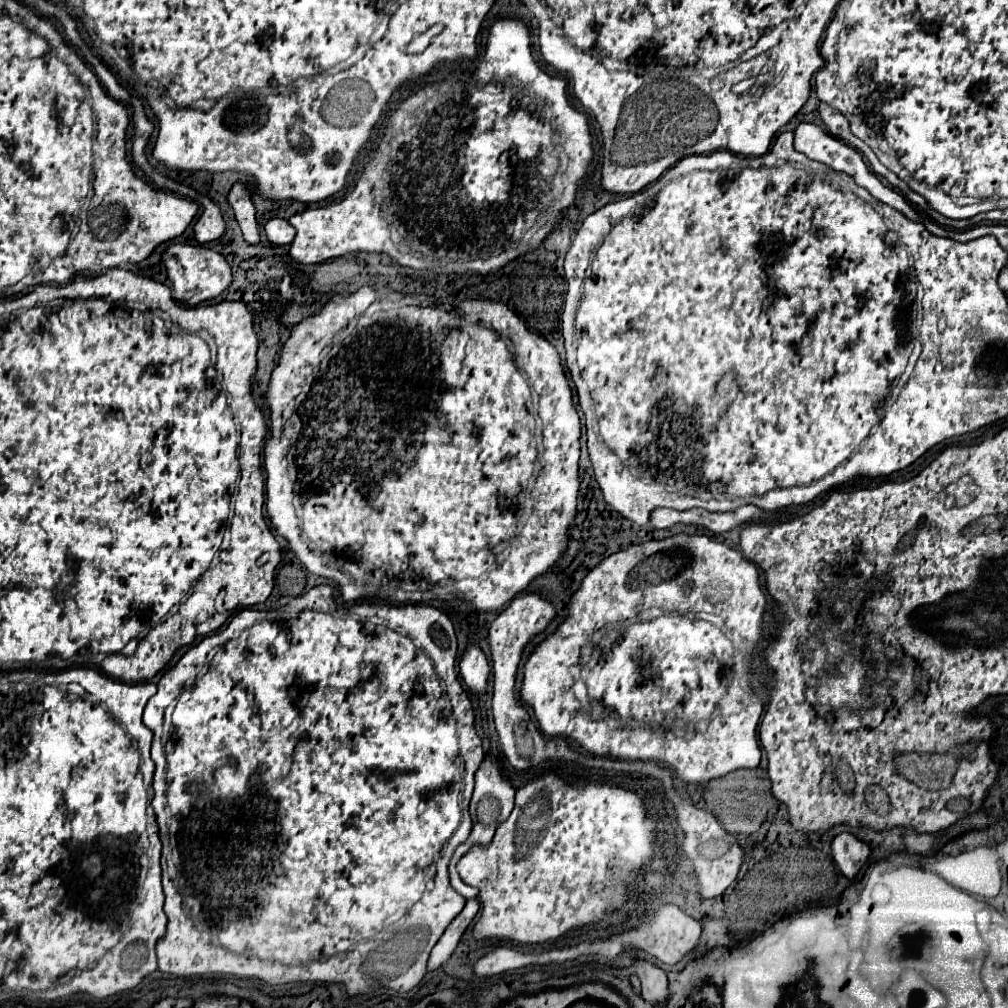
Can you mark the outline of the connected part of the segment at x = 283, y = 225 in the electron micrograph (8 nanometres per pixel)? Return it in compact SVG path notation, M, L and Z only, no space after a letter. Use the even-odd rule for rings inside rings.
M280 217L266 221L264 231L266 231L268 241L274 243L274 245L288 245L288 243L292 243L292 239L296 235L294 227L286 219L280 219Z

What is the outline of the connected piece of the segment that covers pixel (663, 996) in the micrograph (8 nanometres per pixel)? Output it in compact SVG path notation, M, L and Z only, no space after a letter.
M634 961L636 975L642 983L642 997L650 1005L664 1005L670 999L670 987L666 979L666 971L656 969L652 963L646 961Z

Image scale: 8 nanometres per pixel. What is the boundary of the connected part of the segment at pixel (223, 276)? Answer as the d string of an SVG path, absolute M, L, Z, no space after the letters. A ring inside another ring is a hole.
M170 245L162 255L162 261L168 269L168 277L174 283L174 297L184 305L198 305L202 301L218 297L224 289L232 283L232 271L226 259L208 247L194 247L194 245Z

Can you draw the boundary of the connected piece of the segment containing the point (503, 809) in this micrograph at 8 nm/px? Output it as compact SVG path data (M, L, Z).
M484 759L484 761L480 763L478 771L476 771L476 787L474 787L474 795L472 795L472 799L470 799L472 831L470 831L470 837L456 847L456 851L454 851L454 855L452 855L452 861L450 861L450 883L452 883L454 889L456 889L458 893L462 893L462 897L466 897L466 899L476 897L476 895L478 895L478 889L466 885L466 883L460 879L460 875L458 875L458 871L456 871L456 863L458 863L458 859L460 859L464 853L470 851L472 845L488 845L488 843L492 841L494 831L496 831L496 825L502 823L502 821L510 815L510 811L512 811L512 807L514 807L514 793L516 793L516 789L512 787L510 781L506 781L506 779L502 777L500 767L498 767L494 761Z

